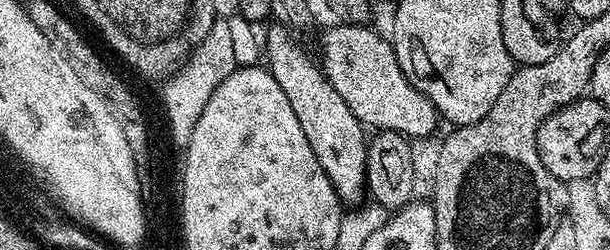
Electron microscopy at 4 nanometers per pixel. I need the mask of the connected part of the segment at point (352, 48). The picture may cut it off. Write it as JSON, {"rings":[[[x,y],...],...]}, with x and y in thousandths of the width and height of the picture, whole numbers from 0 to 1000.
{"rings":[[[551,96],[526,152],[523,260],[543,352],[569,400],[592,500],[613,524],[639,520],[672,560],[705,548],[720,492],[715,432],[672,336],[644,204],[643,164],[616,136],[605,96]]]}

